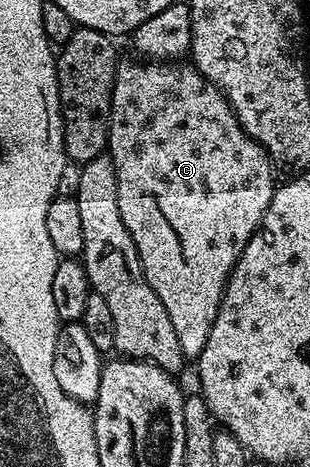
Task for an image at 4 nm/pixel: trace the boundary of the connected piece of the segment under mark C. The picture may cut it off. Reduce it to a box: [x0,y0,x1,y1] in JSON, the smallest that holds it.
[107,60,276,360]

